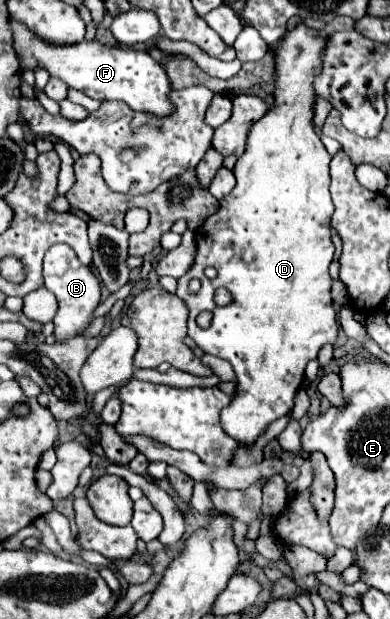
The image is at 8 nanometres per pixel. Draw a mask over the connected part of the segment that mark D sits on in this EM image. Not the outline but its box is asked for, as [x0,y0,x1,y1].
[176,24,338,446]

